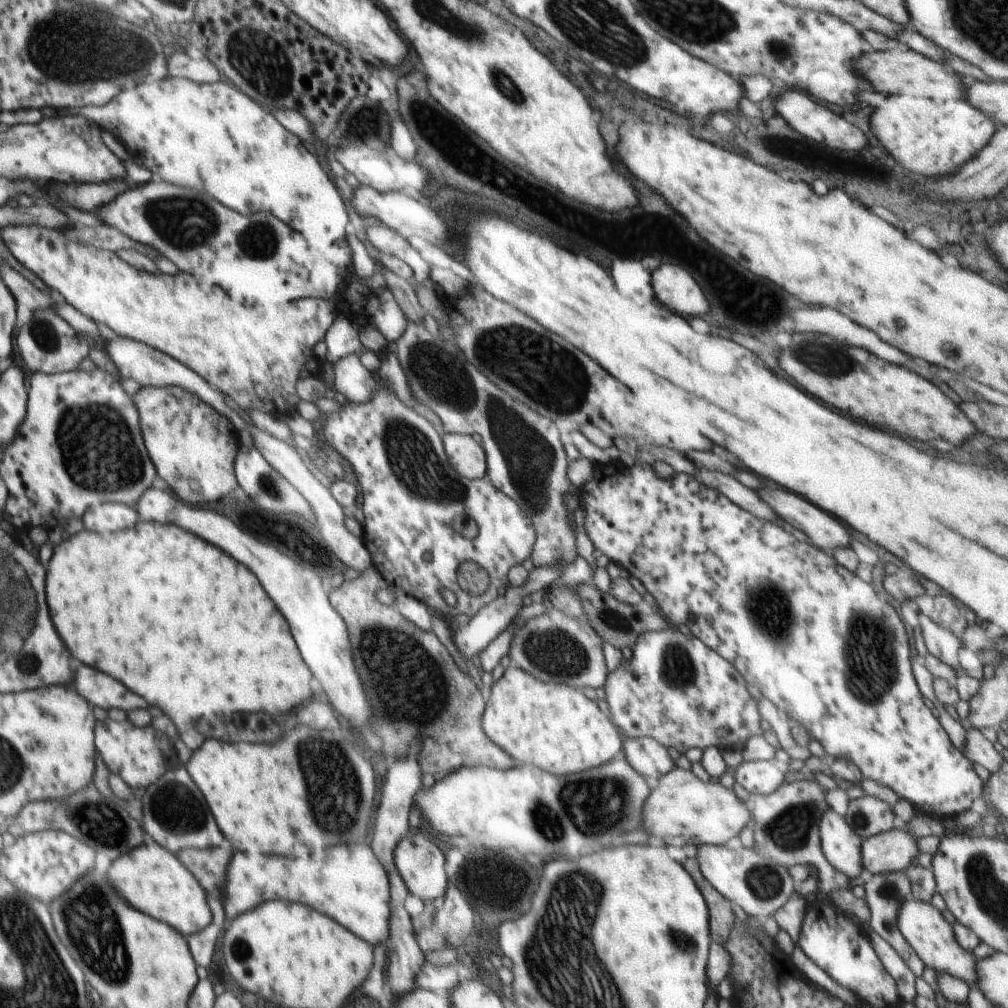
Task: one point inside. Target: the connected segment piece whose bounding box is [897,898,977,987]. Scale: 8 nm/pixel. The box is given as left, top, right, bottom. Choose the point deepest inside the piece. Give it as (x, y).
(922, 925)

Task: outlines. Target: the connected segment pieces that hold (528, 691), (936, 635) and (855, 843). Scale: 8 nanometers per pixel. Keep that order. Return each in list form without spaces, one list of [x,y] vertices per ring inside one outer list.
[[[510,666],[486,694],[486,706],[481,723],[486,736],[494,744],[502,747],[516,763],[533,764],[557,777],[579,773],[592,766],[605,765],[623,753],[620,730],[580,688],[545,683],[525,670]]]
[[[920,614],[919,623],[928,652],[958,674],[962,670],[959,661],[959,652],[963,648],[961,639],[926,615]]]
[[[830,808],[820,818],[819,835],[828,862],[852,880],[860,876],[863,870],[861,863],[863,841],[848,826],[845,817],[841,817]]]

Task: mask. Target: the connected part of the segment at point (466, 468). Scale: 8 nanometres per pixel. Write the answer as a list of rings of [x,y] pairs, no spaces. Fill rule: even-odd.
[[[452,433],[442,440],[449,463],[462,478],[477,481],[487,475],[486,453],[475,437]]]

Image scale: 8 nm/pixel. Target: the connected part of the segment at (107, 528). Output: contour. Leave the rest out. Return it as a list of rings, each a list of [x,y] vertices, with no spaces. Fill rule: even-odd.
[[[124,504],[96,506],[94,514],[86,514],[81,519],[86,530],[98,534],[125,532],[133,529],[139,520],[137,512]]]

